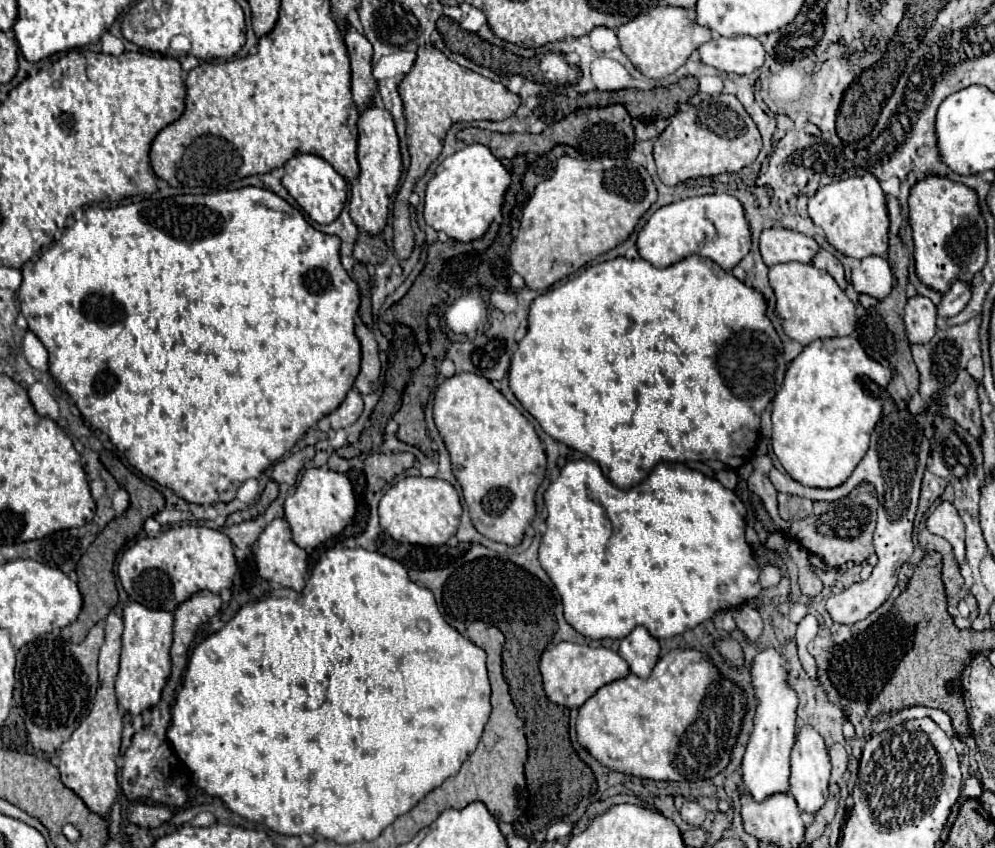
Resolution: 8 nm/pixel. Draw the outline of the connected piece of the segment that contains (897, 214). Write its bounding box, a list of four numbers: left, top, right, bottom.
[888,196,902,234]

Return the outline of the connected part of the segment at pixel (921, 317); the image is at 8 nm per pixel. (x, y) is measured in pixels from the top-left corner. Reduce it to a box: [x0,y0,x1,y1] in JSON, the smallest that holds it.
[904,294,936,344]

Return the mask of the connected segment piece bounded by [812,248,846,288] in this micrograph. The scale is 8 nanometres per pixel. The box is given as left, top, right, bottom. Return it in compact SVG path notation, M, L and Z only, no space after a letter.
M820 248L820 252L814 256L814 262L812 262L816 268L820 270L826 270L830 276L834 276L834 280L846 288L846 276L844 276L844 266L836 260L836 256L832 256L830 252L826 252L824 248Z

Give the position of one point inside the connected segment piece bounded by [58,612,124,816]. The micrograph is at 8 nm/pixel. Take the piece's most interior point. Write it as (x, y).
(87, 765)

